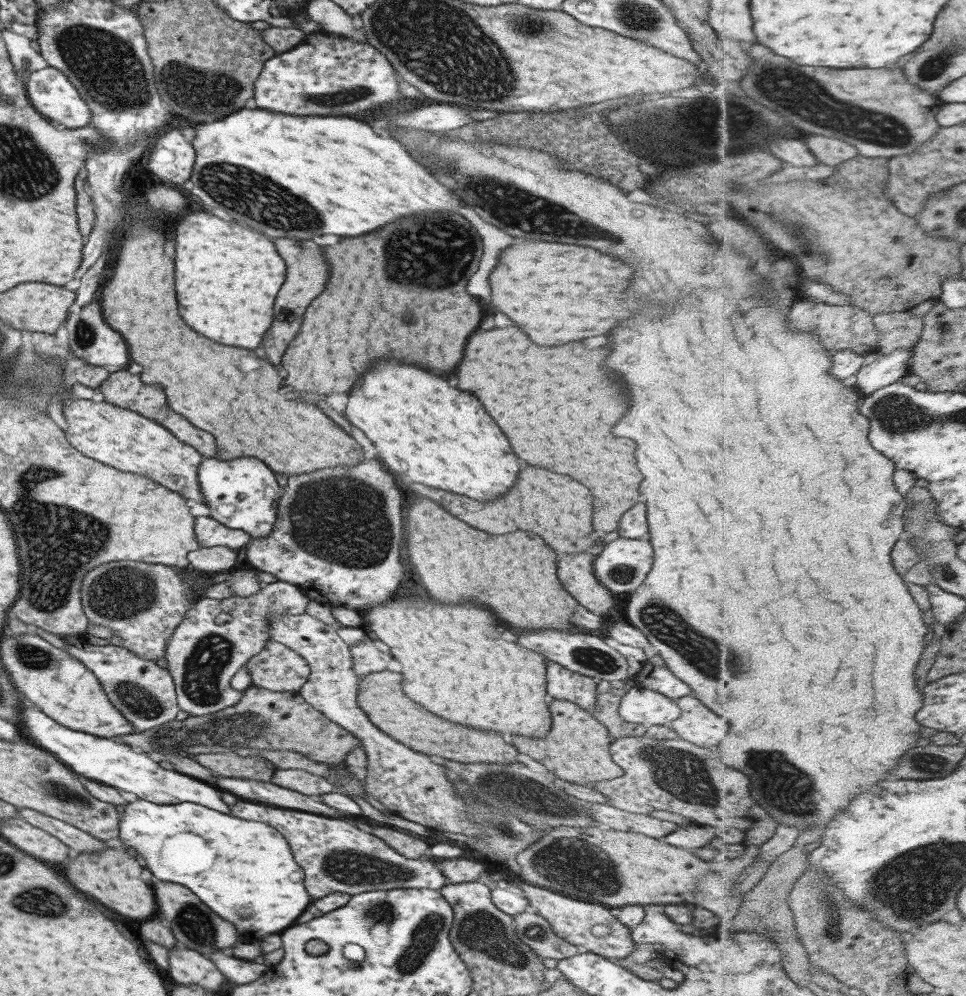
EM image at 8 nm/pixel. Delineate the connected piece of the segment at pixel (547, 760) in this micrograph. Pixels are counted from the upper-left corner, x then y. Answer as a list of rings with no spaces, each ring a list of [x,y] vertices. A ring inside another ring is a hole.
[[[549,699],[548,704],[553,720],[550,733],[544,738],[514,735],[513,743],[518,752],[542,763],[557,779],[579,785],[589,786],[592,782],[612,780],[624,774],[609,751],[612,742],[609,730],[598,719],[572,702]]]

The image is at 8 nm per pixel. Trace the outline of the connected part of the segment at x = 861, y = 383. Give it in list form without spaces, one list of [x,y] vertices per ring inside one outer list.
[[[900,349],[896,352],[890,354],[879,355],[873,363],[863,366],[863,369],[860,370],[858,374],[858,384],[860,391],[864,396],[870,396],[887,386],[896,384],[898,381],[901,381],[906,375],[911,373],[911,360],[913,355],[913,349],[904,350]]]

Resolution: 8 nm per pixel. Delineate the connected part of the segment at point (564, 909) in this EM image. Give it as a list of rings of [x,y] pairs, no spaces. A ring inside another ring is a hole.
[[[518,882],[518,888],[524,892],[530,908],[544,917],[550,923],[552,930],[566,942],[584,946],[588,952],[608,960],[621,960],[634,954],[635,942],[631,939],[630,927],[622,924],[608,908],[602,908],[600,904],[578,902],[575,898],[566,898],[556,891],[530,886],[526,882]]]

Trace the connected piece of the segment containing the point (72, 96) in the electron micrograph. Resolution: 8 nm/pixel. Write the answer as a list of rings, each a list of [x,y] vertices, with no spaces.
[[[46,66],[31,71],[25,89],[34,108],[50,121],[57,120],[67,129],[84,128],[91,121],[92,113],[88,103],[80,96],[68,77],[58,69]]]

